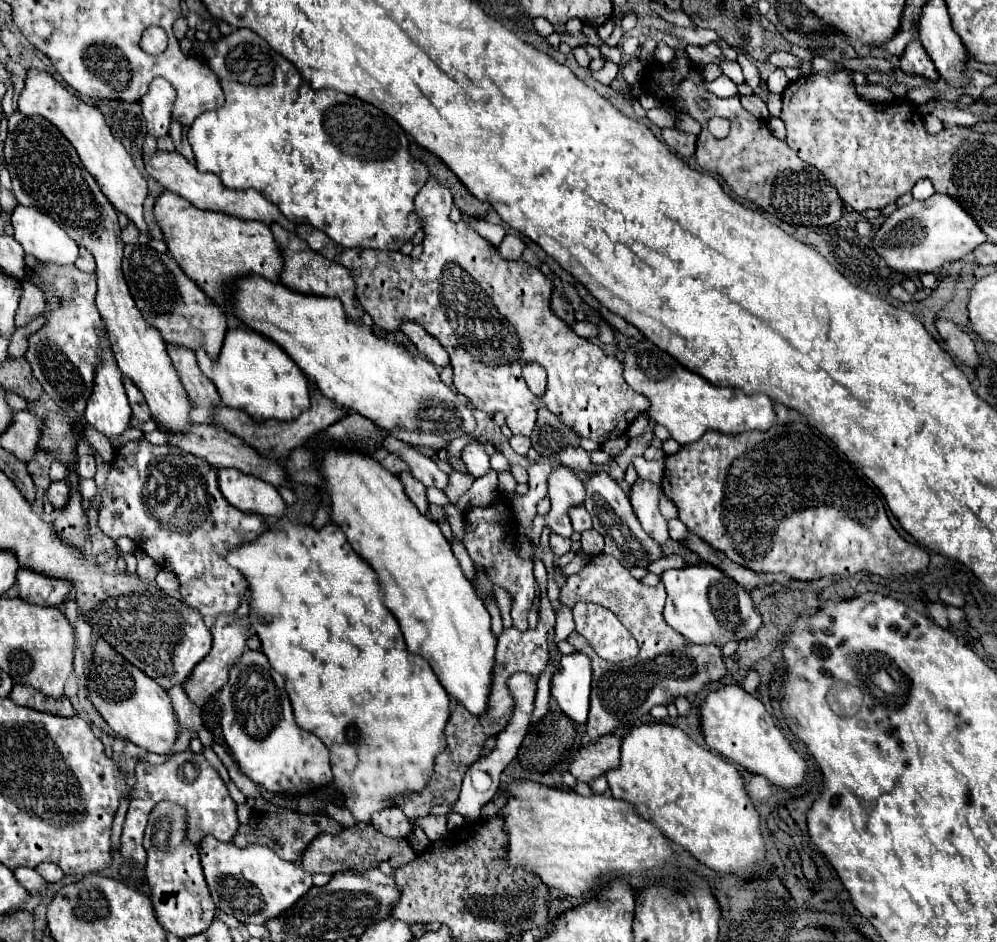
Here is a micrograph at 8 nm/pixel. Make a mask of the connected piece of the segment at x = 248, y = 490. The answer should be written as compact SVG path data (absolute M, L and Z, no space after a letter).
M218 469L218 487L226 501L244 513L284 515L286 505L276 487L258 477L244 475L238 469Z

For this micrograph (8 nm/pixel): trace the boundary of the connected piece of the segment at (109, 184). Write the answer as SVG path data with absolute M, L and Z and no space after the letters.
M28 69L26 85L18 99L18 109L24 115L42 115L50 123L54 123L62 135L74 145L78 151L82 165L88 169L88 173L98 181L102 193L110 199L110 203L128 215L128 219L140 229L140 233L146 233L146 223L142 215L142 203L148 195L148 185L142 173L136 169L130 153L124 149L124 145L114 139L104 115L98 107L86 105L82 99L78 99L74 93L70 93L66 87L62 87L50 73Z

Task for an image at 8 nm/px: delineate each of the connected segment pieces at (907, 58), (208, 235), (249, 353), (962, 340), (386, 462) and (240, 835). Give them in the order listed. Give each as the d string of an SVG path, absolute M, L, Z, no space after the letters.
M918 39L906 47L902 61L900 61L900 69L910 75L920 75L930 81L938 81L938 71Z
M162 191L158 195L154 205L154 217L164 233L164 241L176 263L220 307L226 307L228 303L228 297L224 295L224 291L220 291L220 287L224 287L230 277L244 277L256 273L266 277L268 281L278 281L278 275L282 271L282 257L278 253L270 227L262 221L238 219L216 211L196 209L190 201L182 199L180 195L174 195L172 191Z
M244 325L226 331L222 351L216 359L210 359L204 349L196 349L196 361L200 371L216 385L222 403L246 411L254 421L290 421L304 413L304 409L310 409L310 387L300 367L280 349L280 345Z
M936 319L936 329L944 343L948 345L948 351L958 357L962 363L970 365L972 369L978 367L978 353L974 347L974 341L970 339L968 333L964 333L956 323L948 319Z
M388 454L388 456L381 462L384 468L388 469L393 474L399 474L404 471L410 471L408 465L400 459L397 455Z
M258 797L252 809L252 815L248 819L248 823L242 823L236 831L236 837L232 839L238 847L246 847L246 845L266 845L270 849L274 849L284 861L292 861L298 863L304 849L312 843L314 837L318 837L320 833L340 833L342 827L328 815L300 815L288 807L278 807L270 801L266 801L264 797Z

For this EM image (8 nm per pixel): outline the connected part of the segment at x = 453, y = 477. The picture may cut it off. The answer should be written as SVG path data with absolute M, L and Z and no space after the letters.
M452 471L448 477L450 477L450 483L448 483L448 489L444 489L444 495L448 497L450 503L456 503L476 481L476 477L472 475L458 475L458 471Z

